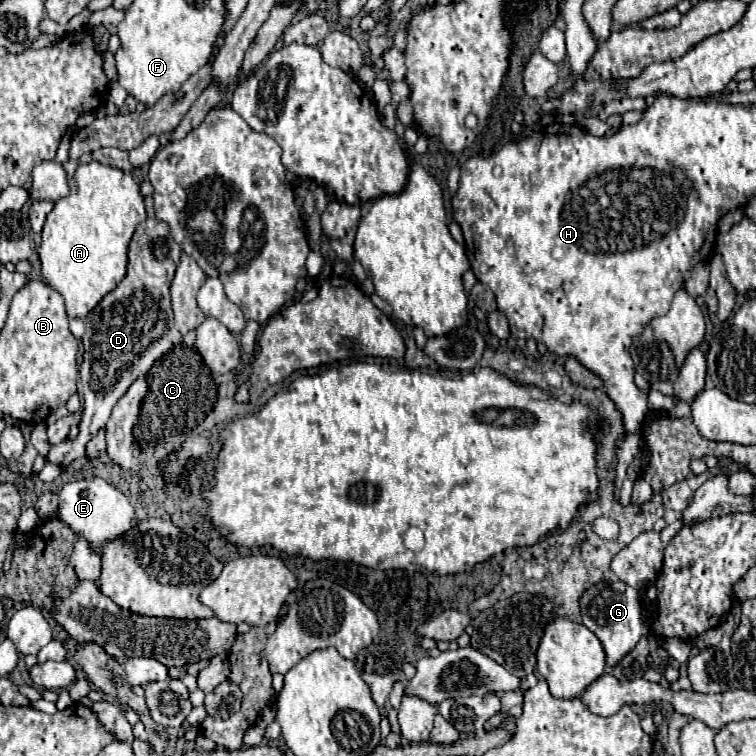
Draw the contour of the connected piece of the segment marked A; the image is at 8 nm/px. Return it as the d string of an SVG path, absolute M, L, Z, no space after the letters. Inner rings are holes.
M99 162L77 168L71 180L71 194L57 200L45 220L39 248L41 274L65 298L69 318L85 318L123 280L131 236L145 218L143 196L131 174Z

